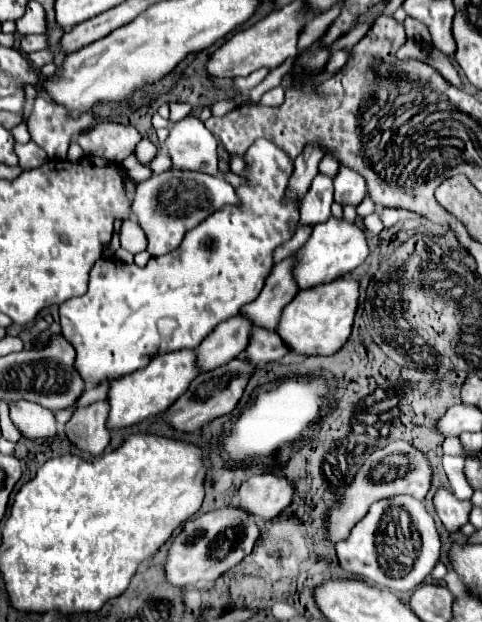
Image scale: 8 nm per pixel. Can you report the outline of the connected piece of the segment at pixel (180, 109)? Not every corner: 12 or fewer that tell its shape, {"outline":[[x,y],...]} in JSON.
{"outline":[[169,104],[169,120],[175,124],[191,112],[189,104]]}

